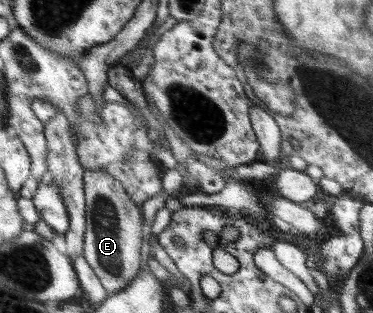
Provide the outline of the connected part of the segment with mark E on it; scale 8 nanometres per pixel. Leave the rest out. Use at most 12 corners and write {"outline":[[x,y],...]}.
{"outline":[[83,172],[83,255],[108,295],[140,270],[142,209]]}

